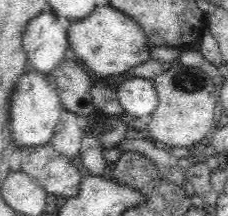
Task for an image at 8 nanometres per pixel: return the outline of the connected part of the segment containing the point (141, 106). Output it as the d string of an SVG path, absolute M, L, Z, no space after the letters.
M133 77L122 82L117 97L124 112L141 118L151 114L158 106L157 92L152 79Z

